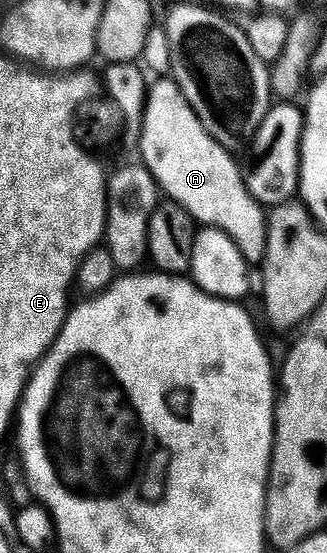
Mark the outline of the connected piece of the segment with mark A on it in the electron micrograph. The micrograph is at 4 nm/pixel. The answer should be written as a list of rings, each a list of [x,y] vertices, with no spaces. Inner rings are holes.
[[[164,76],[156,83],[149,85],[146,90],[146,101],[143,110],[143,122],[141,124],[141,136],[138,145],[142,165],[152,173],[152,179],[157,187],[164,190],[171,201],[176,202],[197,223],[208,228],[215,228],[226,232],[230,240],[240,250],[245,262],[249,264],[259,263],[264,257],[264,236],[266,233],[265,207],[252,198],[245,182],[245,175],[236,167],[236,162],[231,153],[218,144],[206,132],[206,128],[198,120],[196,113],[190,108],[190,104],[182,96],[182,92],[172,81],[171,77]]]

